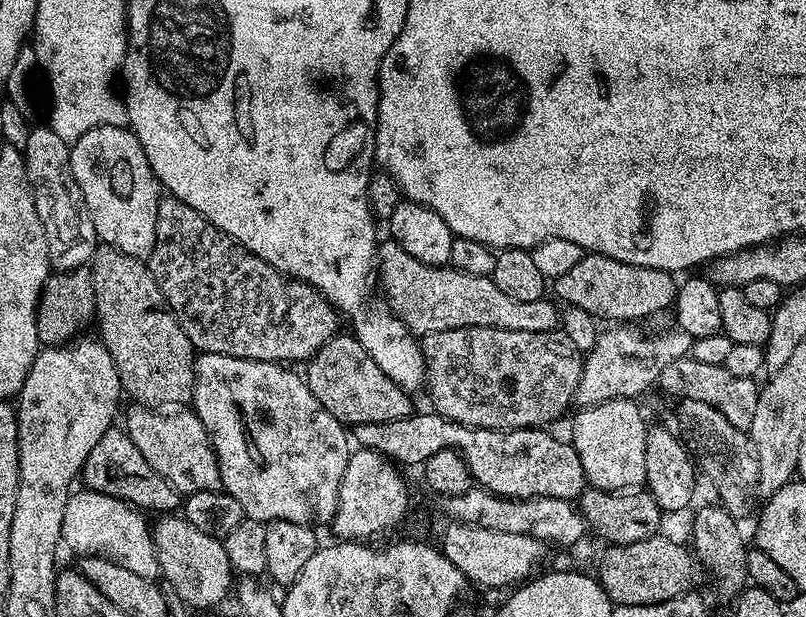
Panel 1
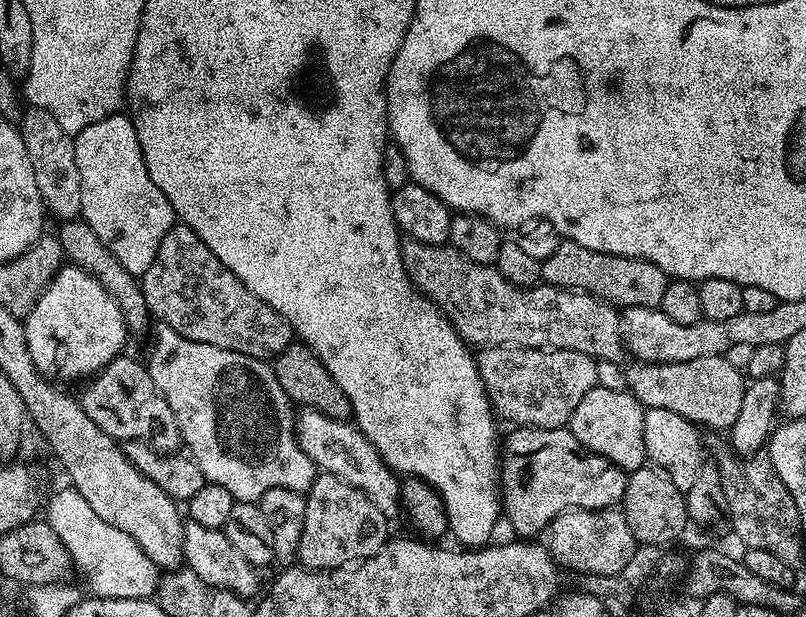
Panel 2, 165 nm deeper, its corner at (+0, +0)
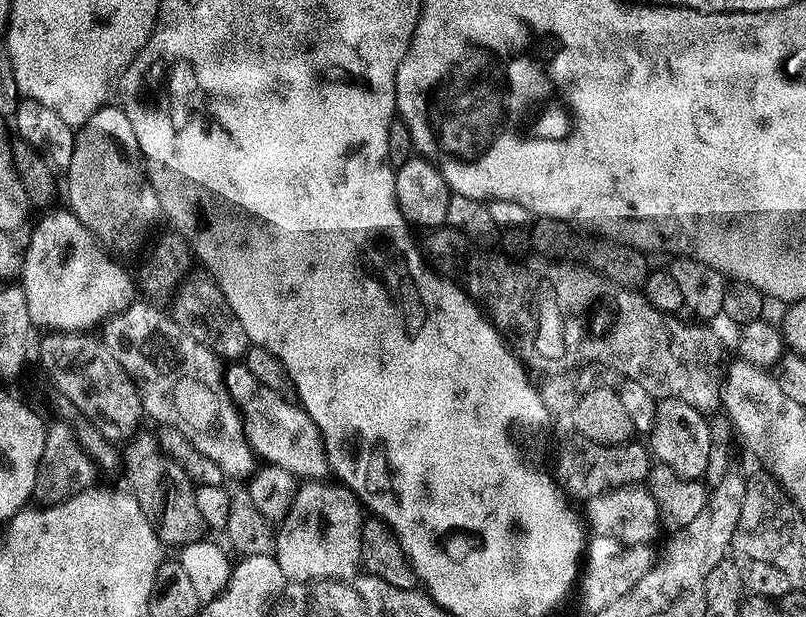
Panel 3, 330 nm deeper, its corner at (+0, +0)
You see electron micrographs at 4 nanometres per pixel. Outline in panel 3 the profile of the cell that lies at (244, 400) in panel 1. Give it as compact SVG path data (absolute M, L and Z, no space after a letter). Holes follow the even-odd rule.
M133 302L129 308L107 321L102 328L102 339L110 354L114 354L118 362L122 362L122 370L126 370L126 374L136 384L145 417L149 421L157 420L157 425L176 428L186 434L194 450L213 460L224 471L225 477L251 477L257 471L258 457L248 445L248 438L244 434L244 421L238 415L238 407L232 400L226 383L226 368L220 357L202 346L202 342L194 342L194 338L182 331L165 309L163 312L162 309L155 308L152 305L155 303L152 302L140 303Z

